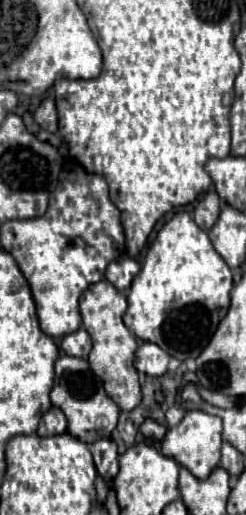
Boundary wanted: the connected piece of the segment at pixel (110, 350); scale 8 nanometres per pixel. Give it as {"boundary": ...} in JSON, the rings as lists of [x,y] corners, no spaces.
{"boundary":[[[99,281],[81,295],[79,305],[81,305],[83,327],[87,329],[87,333],[91,335],[91,341],[93,341],[93,349],[89,353],[91,369],[95,371],[95,375],[99,375],[107,395],[113,399],[113,403],[121,411],[135,409],[141,403],[141,387],[139,387],[137,371],[133,365],[135,349],[137,349],[135,335],[123,323],[123,313],[127,309],[125,295],[121,291],[117,291],[111,283]]]}

